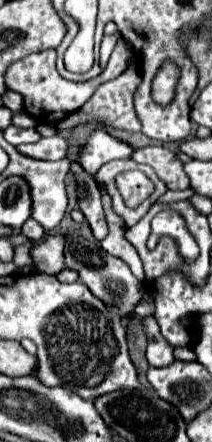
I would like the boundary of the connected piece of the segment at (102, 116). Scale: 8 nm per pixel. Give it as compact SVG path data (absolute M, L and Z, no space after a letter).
M126 69L126 73L122 73L120 77L100 85L96 89L96 93L92 95L92 99L80 107L80 111L76 111L74 115L68 115L66 119L62 119L58 123L58 129L70 129L70 127L78 127L78 125L88 125L88 123L102 123L104 127L116 127L116 129L126 129L126 131L140 131L140 121L134 113L134 103L132 103L132 95L136 91L136 87L140 85L140 73L138 69Z

